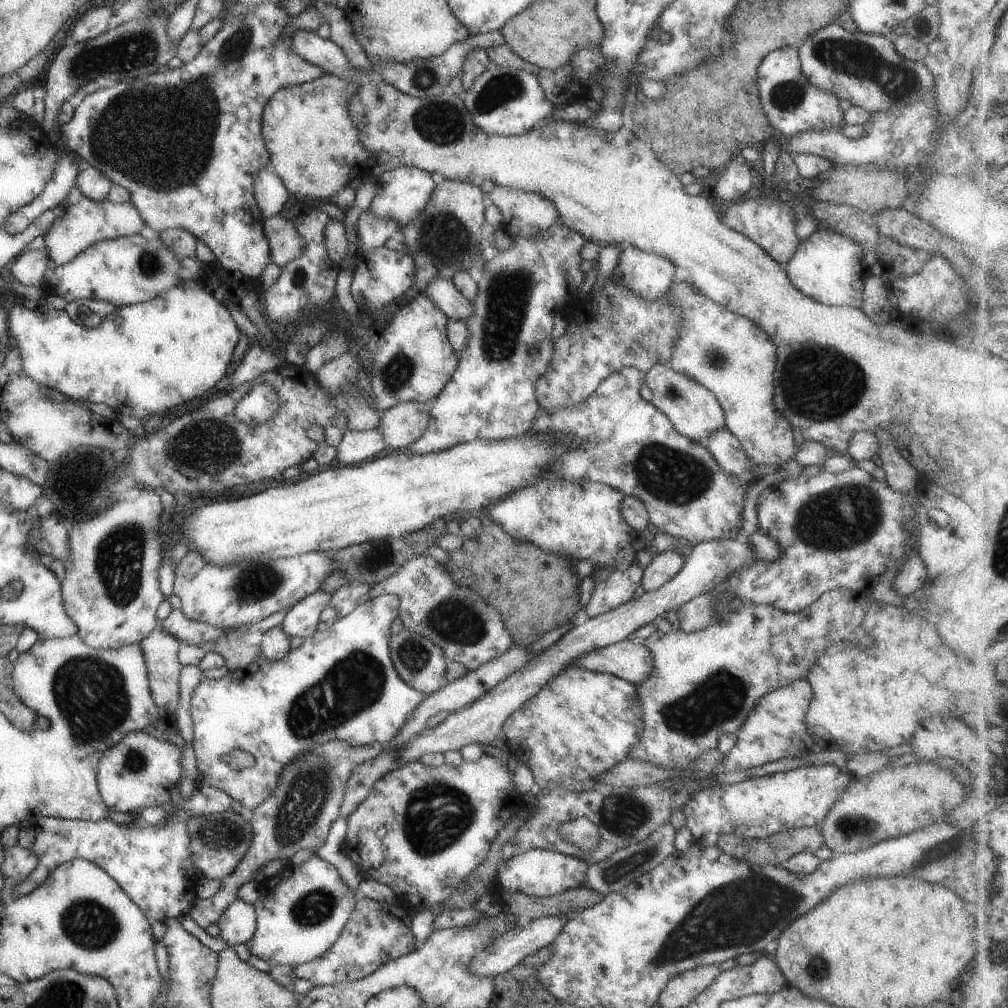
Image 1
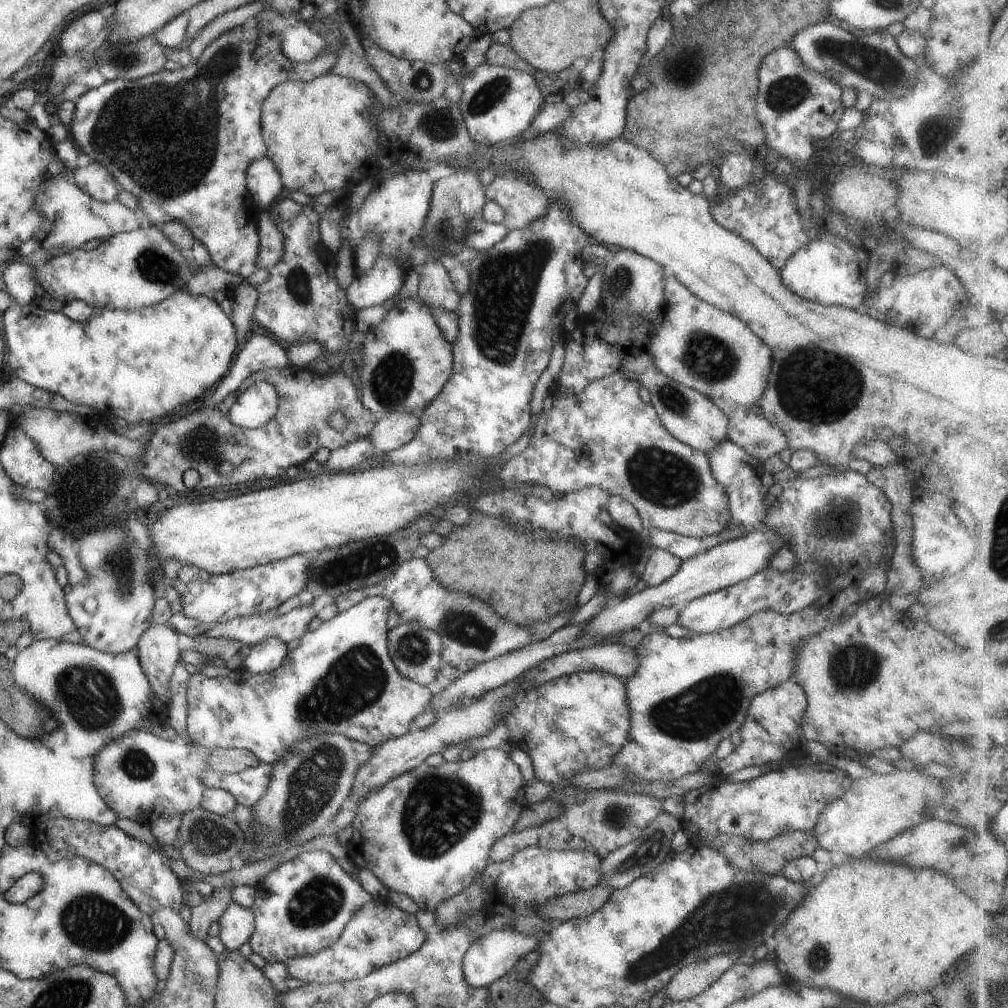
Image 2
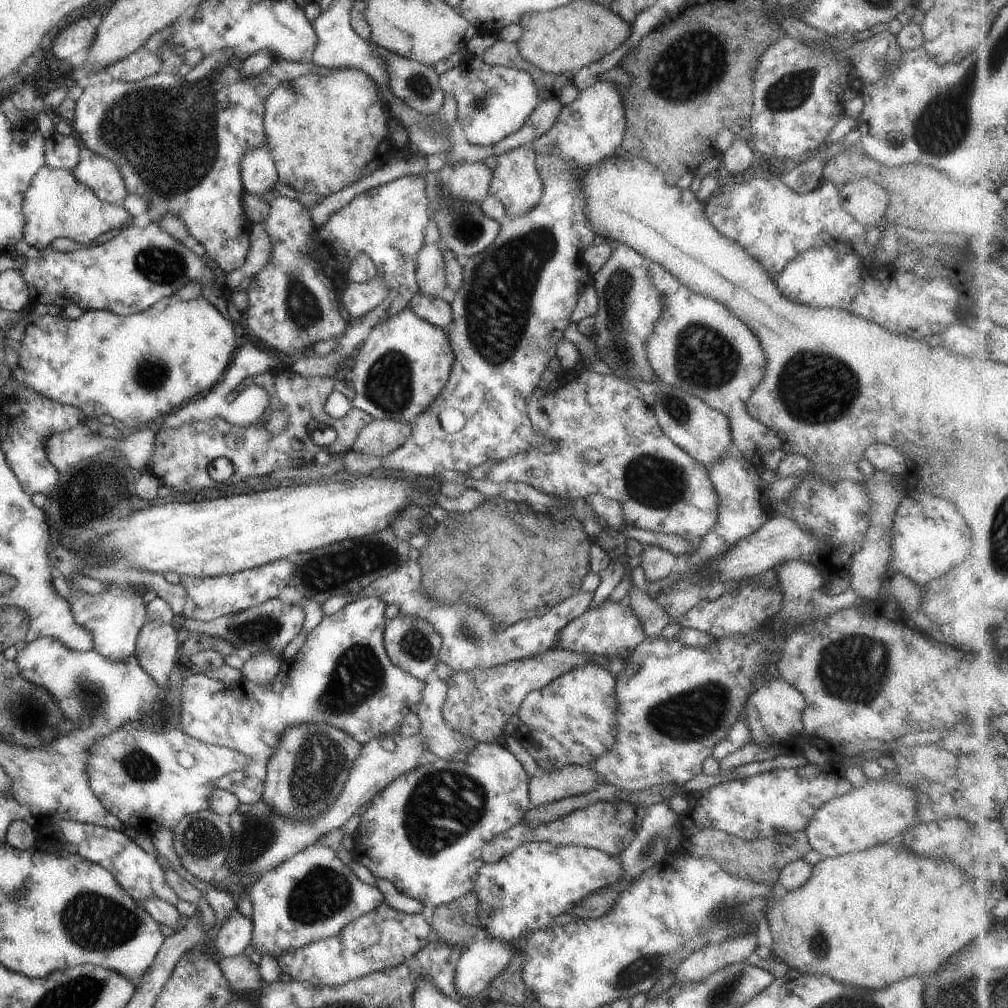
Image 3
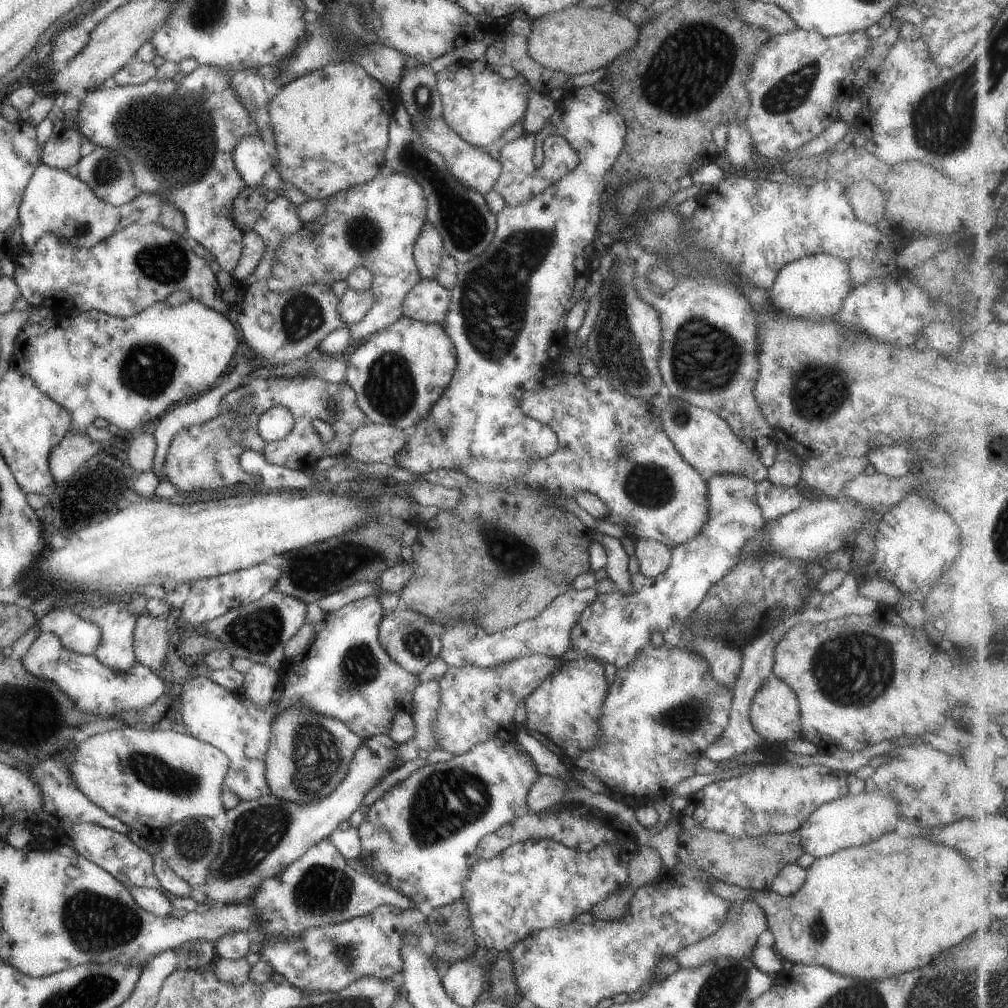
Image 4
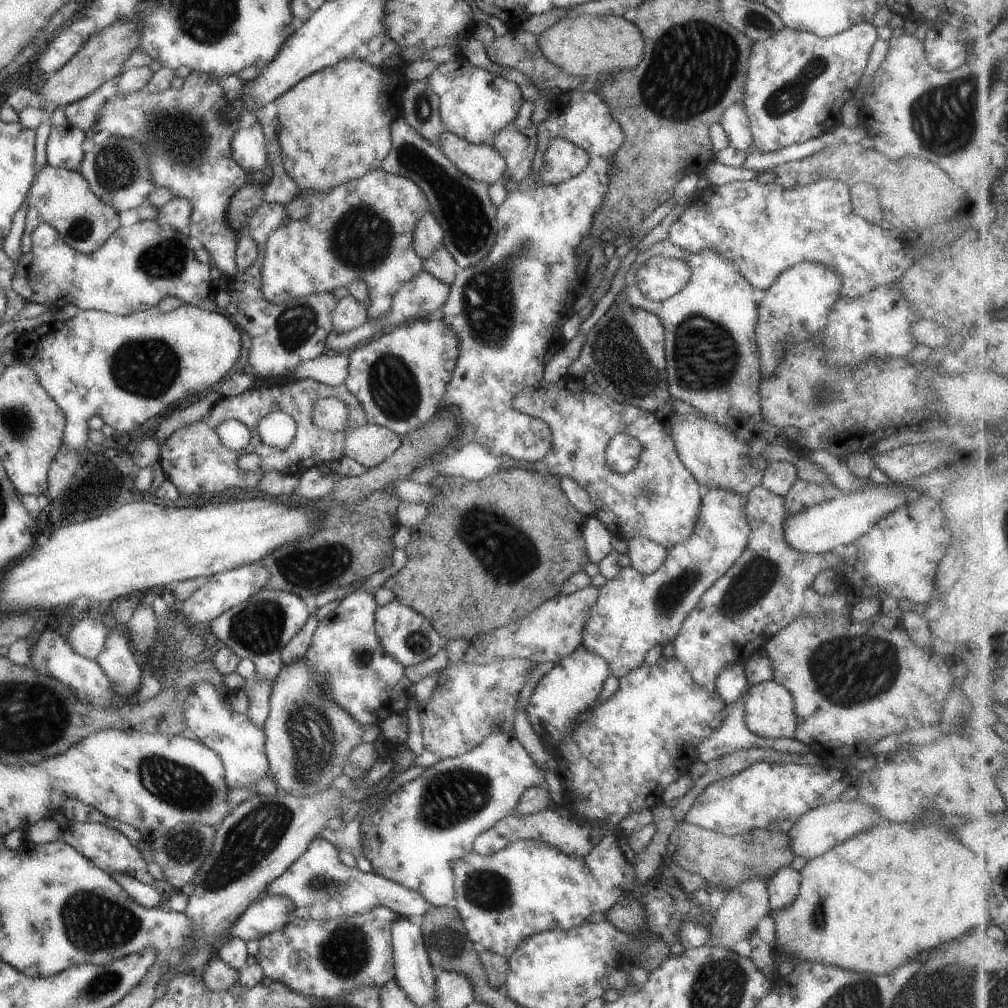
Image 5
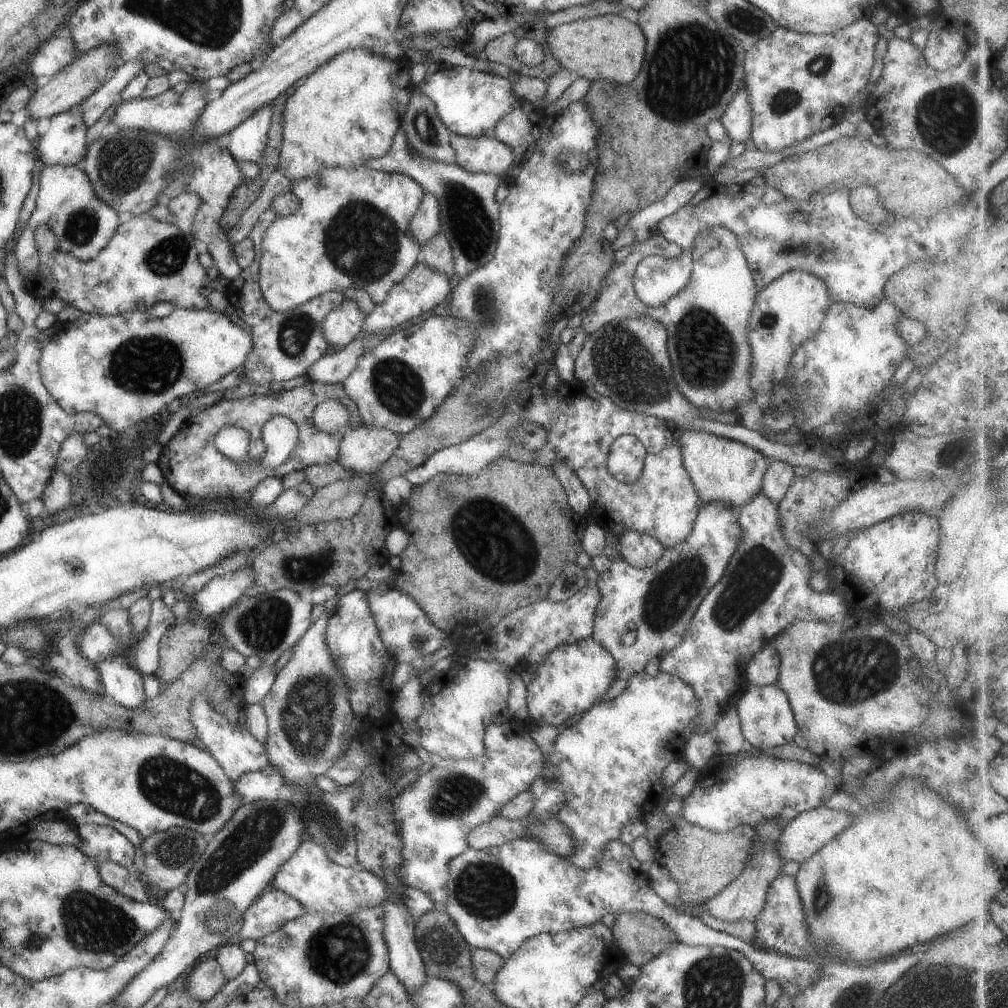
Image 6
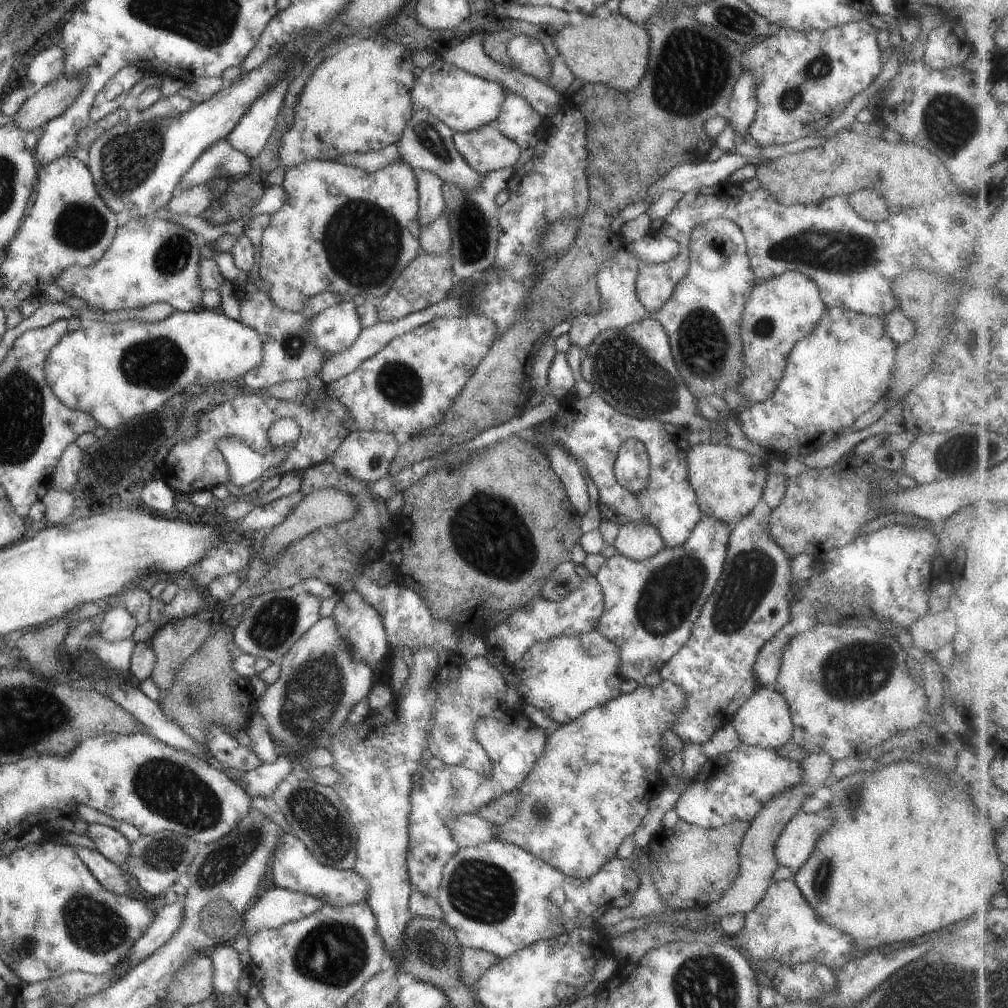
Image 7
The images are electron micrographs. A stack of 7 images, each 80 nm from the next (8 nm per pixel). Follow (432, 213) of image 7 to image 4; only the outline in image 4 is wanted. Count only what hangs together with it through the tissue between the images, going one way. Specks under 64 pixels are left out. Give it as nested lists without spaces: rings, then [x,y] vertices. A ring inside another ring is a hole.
[[[433,226],[429,230],[422,230],[416,238],[412,250],[412,259],[418,270],[420,279],[434,280],[439,261],[442,259],[443,254],[441,237]]]

